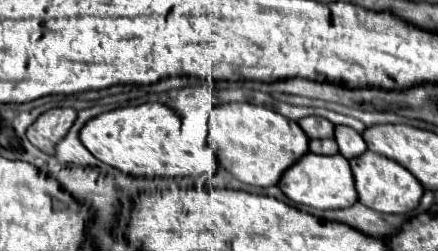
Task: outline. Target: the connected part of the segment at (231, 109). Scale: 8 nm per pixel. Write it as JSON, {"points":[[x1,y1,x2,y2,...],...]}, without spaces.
{"points":[[246,102,220,104,212,110,208,120,208,144,218,156,220,166,240,182,252,186,278,184,284,170,308,152,308,142,310,140,296,122,286,120,274,110]]}

